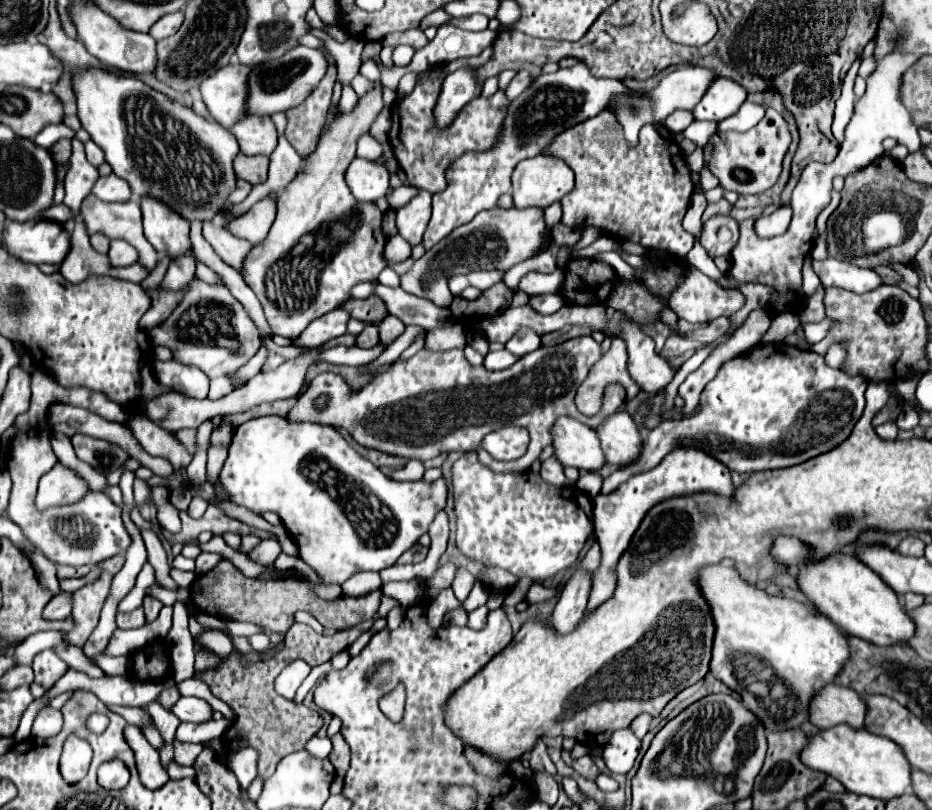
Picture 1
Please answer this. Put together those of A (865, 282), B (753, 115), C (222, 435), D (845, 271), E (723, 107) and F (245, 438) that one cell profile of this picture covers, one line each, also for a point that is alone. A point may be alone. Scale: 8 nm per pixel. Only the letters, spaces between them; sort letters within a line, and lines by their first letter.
A D
B
C
E
F

